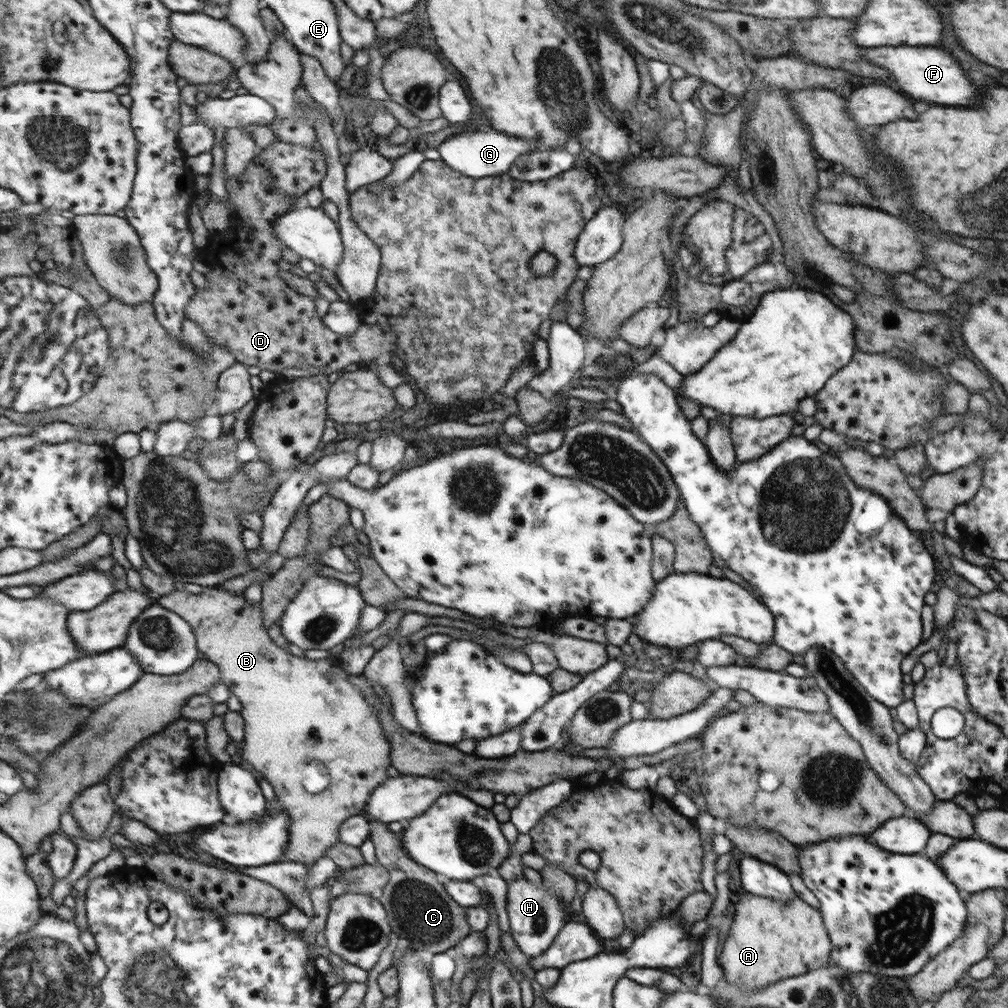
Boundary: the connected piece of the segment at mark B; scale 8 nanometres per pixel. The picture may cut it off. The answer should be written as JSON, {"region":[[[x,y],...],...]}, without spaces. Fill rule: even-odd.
{"region":[[[215,586],[215,587],[202,587],[202,591],[197,594],[191,594],[191,592],[187,592],[187,590],[175,590],[173,593],[168,595],[163,595],[157,599],[157,604],[163,605],[165,608],[168,608],[171,611],[175,611],[176,613],[179,613],[179,616],[182,616],[185,620],[189,621],[189,624],[191,624],[191,628],[193,628],[193,632],[195,632],[195,636],[197,636],[197,646],[199,648],[199,651],[205,655],[205,658],[208,659],[211,662],[215,662],[217,666],[219,666],[221,670],[221,676],[222,676],[222,682],[228,687],[231,694],[236,695],[239,698],[239,701],[243,704],[243,711],[241,711],[241,715],[244,716],[244,719],[246,720],[246,740],[243,747],[243,752],[241,753],[239,758],[243,758],[247,761],[248,764],[251,764],[253,768],[255,768],[259,773],[261,773],[262,777],[271,785],[273,786],[275,796],[283,803],[283,806],[289,811],[290,819],[291,819],[291,827],[290,827],[290,833],[291,833],[291,840],[290,840],[290,847],[286,850],[286,858],[287,861],[293,861],[298,863],[306,864],[307,866],[314,865],[319,859],[324,857],[329,847],[333,847],[334,844],[337,844],[340,841],[340,831],[342,830],[342,824],[346,822],[347,819],[350,819],[352,816],[355,815],[361,815],[363,810],[366,808],[366,805],[369,802],[370,796],[374,794],[374,790],[385,783],[387,783],[391,777],[389,777],[389,772],[387,772],[387,768],[389,766],[393,766],[393,761],[391,760],[391,751],[392,746],[390,745],[390,742],[388,741],[387,735],[384,732],[384,728],[382,727],[382,721],[379,720],[379,717],[377,714],[377,709],[367,701],[367,697],[363,695],[363,691],[359,691],[359,688],[355,686],[354,684],[351,684],[351,681],[349,680],[349,674],[345,672],[341,667],[333,666],[331,662],[328,659],[323,660],[308,660],[307,658],[299,658],[299,656],[293,656],[293,654],[290,654],[287,650],[283,649],[282,647],[277,646],[273,640],[270,640],[271,636],[267,634],[267,628],[264,626],[264,612],[262,609],[261,603],[259,605],[251,605],[249,604],[249,600],[245,598],[244,593],[234,593],[231,591],[228,591],[225,587],[221,586]],[[307,766],[313,766],[313,776],[317,774],[317,780],[319,780],[319,774],[323,774],[323,770],[325,770],[325,778],[329,776],[329,784],[323,788],[323,790],[317,790],[317,792],[311,792],[311,790],[307,790],[305,786],[303,786],[302,778],[304,777],[303,771],[307,770]]]}

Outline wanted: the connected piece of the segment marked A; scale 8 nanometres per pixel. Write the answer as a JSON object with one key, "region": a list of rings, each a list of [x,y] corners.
{"region":[[[749,892],[734,896],[733,901],[733,920],[716,961],[722,968],[724,979],[734,984],[741,992],[767,988],[778,980],[806,974],[828,964],[831,948],[829,933],[823,924],[822,914],[813,906],[807,905],[806,901],[794,896],[790,902],[781,902],[764,896],[755,896]]]}

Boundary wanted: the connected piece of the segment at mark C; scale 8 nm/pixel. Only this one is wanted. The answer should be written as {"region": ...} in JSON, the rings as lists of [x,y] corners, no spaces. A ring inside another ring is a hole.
{"region":[[[370,820],[370,840],[375,846],[377,860],[390,872],[390,881],[380,894],[379,900],[386,908],[393,932],[399,936],[401,944],[425,954],[438,952],[452,953],[453,946],[471,934],[467,921],[467,907],[461,906],[447,892],[435,876],[435,871],[417,862],[404,847],[401,833],[392,832],[387,823]]]}

